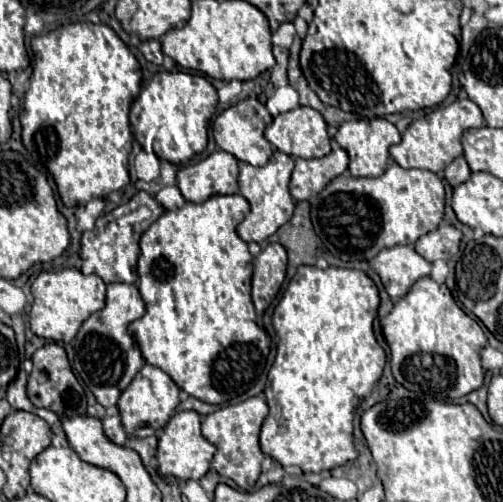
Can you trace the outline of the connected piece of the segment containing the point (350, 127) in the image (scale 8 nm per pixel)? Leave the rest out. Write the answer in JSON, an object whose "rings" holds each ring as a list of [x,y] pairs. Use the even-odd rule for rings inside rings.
{"rings":[[[373,118],[373,120],[353,120],[353,122],[343,122],[335,134],[335,142],[345,148],[345,152],[349,154],[351,162],[349,162],[349,172],[351,176],[367,176],[367,178],[375,178],[381,176],[381,172],[385,172],[387,168],[387,160],[389,160],[389,146],[399,144],[401,142],[401,134],[397,132],[397,128],[387,122],[385,118]]]}

